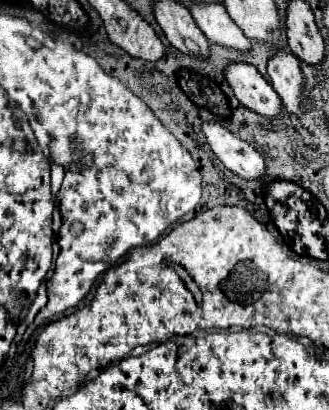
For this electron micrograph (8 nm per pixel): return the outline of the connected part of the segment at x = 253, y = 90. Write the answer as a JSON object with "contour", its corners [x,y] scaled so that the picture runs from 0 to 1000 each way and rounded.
{"contour":[[[699,151],[681,166],[687,195],[711,220],[717,239],[760,268],[796,283],[845,283],[851,278],[851,239],[833,215],[809,200],[809,190],[778,171],[772,156],[754,151]]]}

